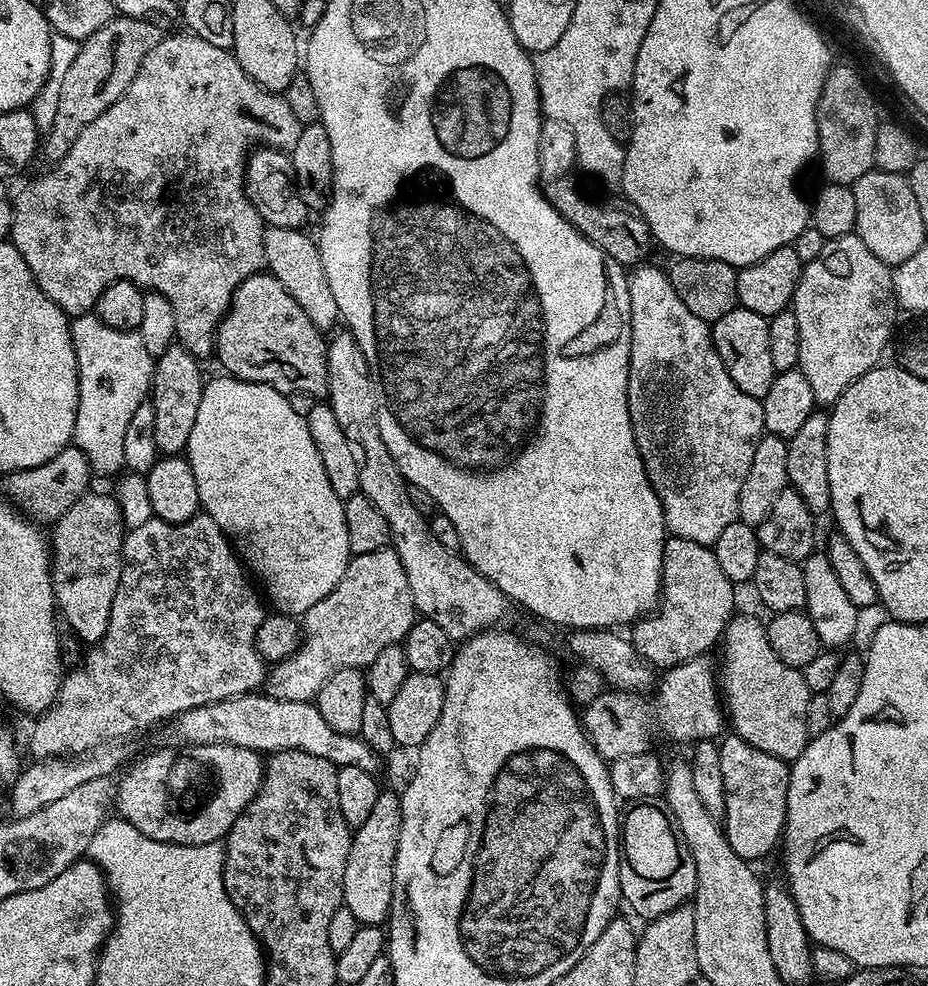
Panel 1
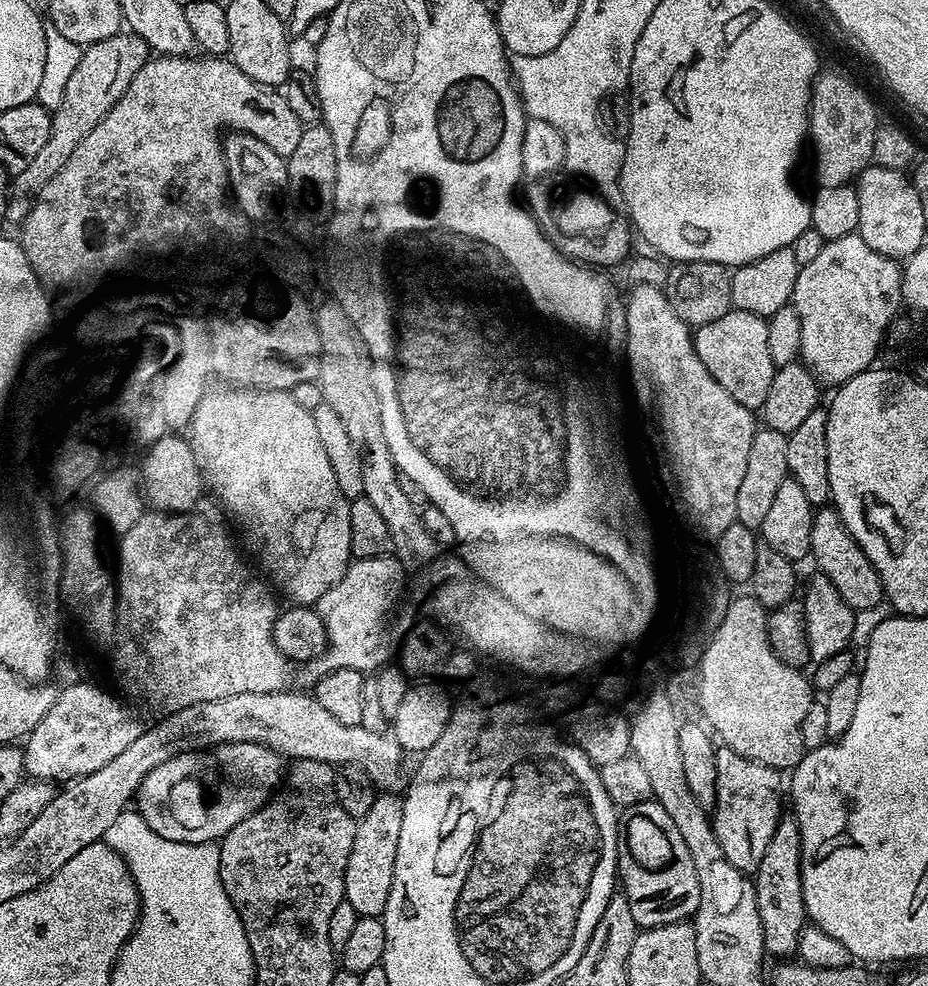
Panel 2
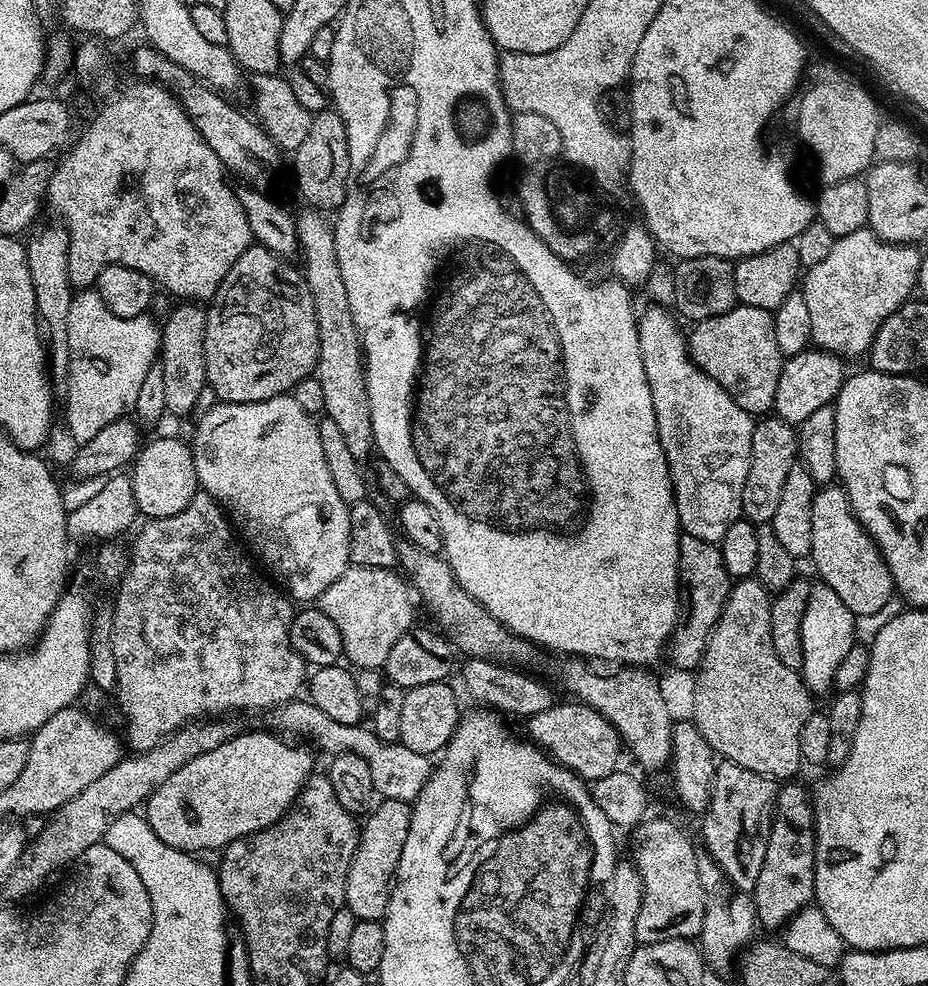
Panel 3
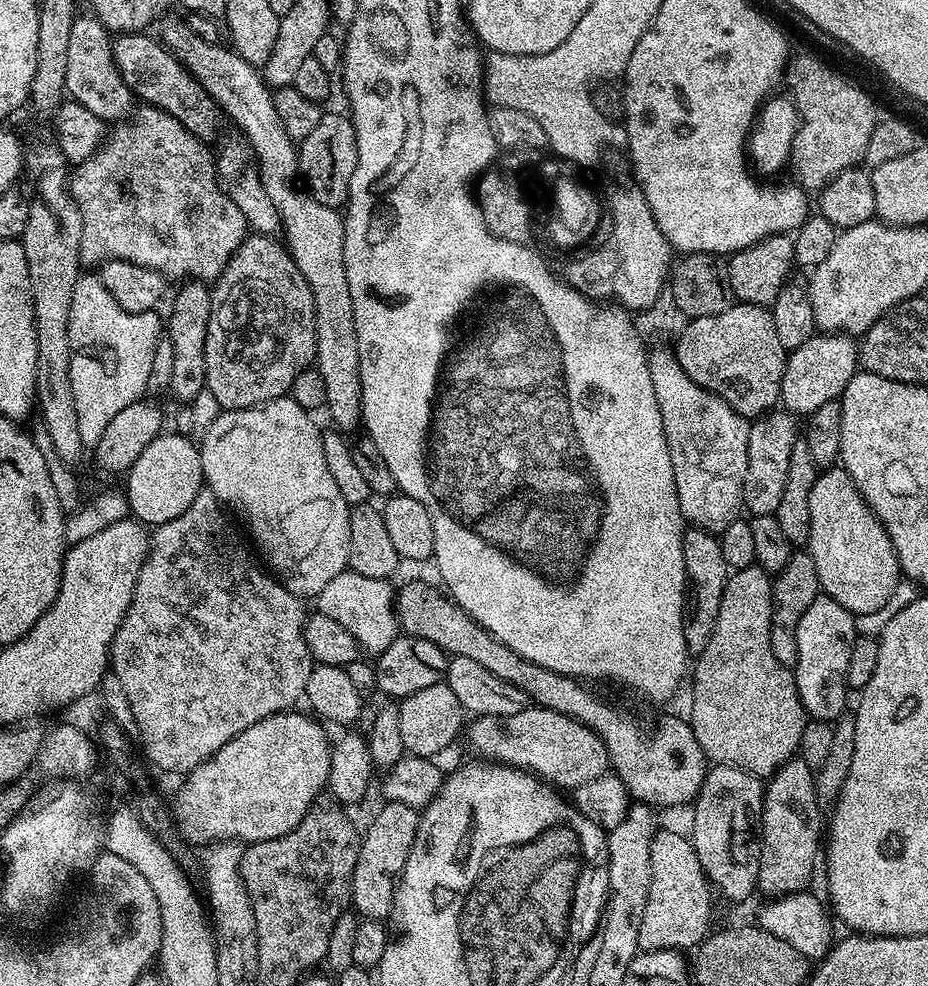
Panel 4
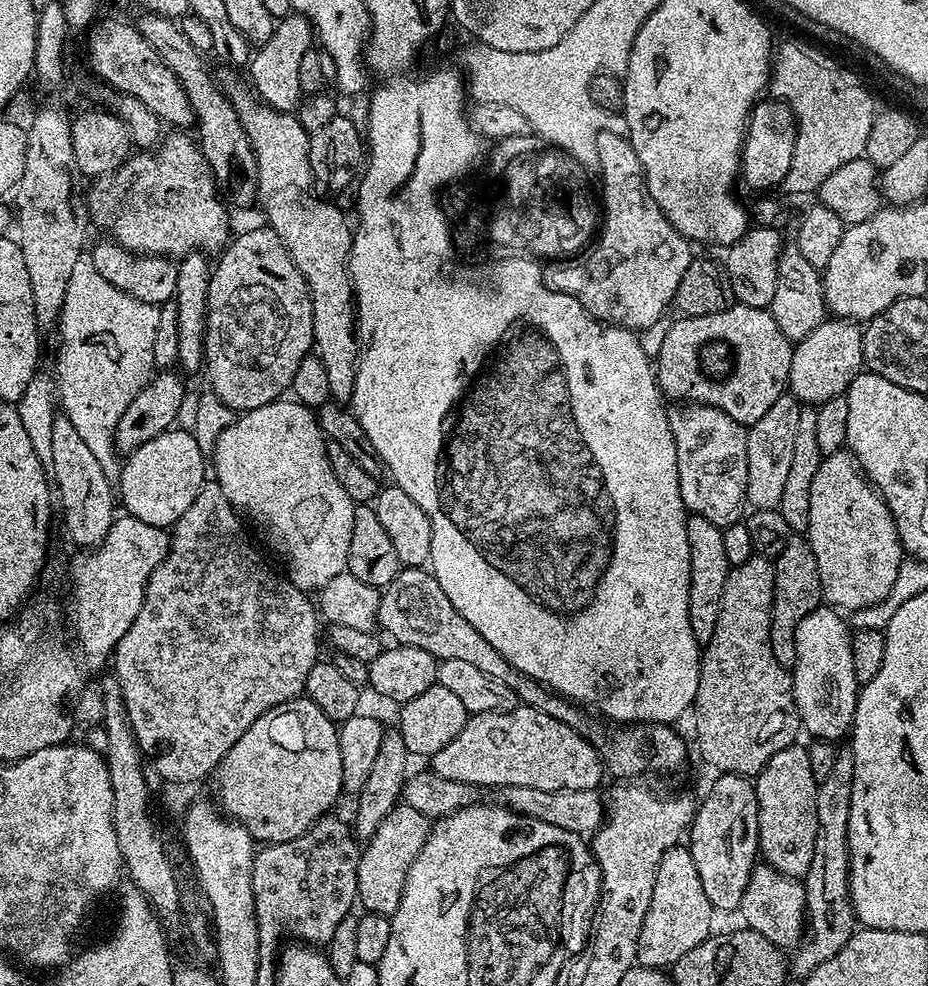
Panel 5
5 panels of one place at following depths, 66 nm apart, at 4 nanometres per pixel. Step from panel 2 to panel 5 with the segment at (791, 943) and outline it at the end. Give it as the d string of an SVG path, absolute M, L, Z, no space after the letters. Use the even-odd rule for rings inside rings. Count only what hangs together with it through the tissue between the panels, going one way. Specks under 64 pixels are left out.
M803 743L792 744L786 750L778 750L762 771L754 777L758 798L758 830L763 863L783 876L803 878L810 870L814 857L814 840L817 837L817 790L814 770L810 770L810 754Z

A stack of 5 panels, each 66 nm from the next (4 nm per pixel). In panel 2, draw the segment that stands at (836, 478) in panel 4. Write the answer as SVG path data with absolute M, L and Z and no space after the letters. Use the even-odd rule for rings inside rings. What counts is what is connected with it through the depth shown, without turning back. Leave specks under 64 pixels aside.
M820 506L815 509L812 518L812 551L811 559L816 559L819 575L830 578L834 582L834 590L842 594L842 602L859 614L862 610L878 606L884 600L884 587L878 578L878 570L866 558L862 546L854 540L850 530L842 522L835 507Z

